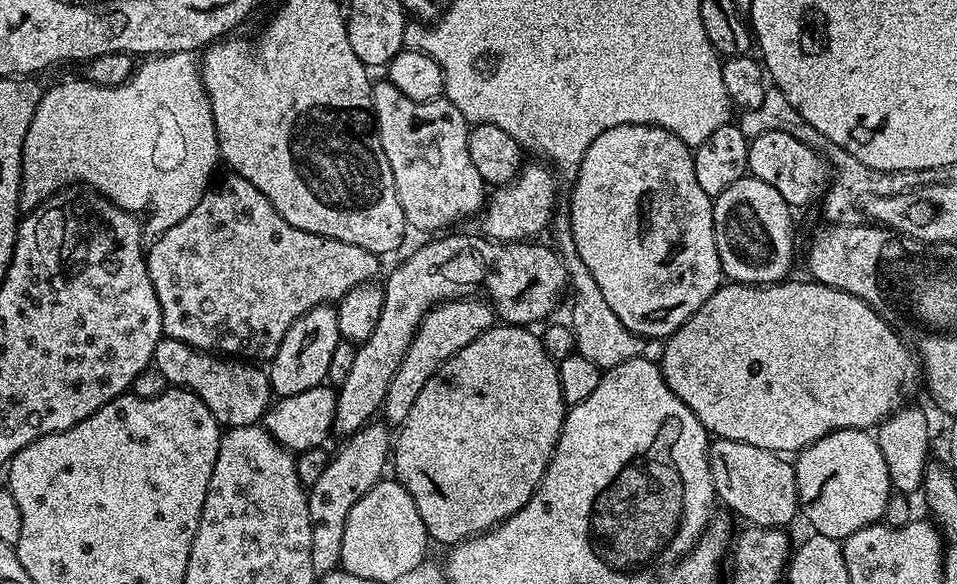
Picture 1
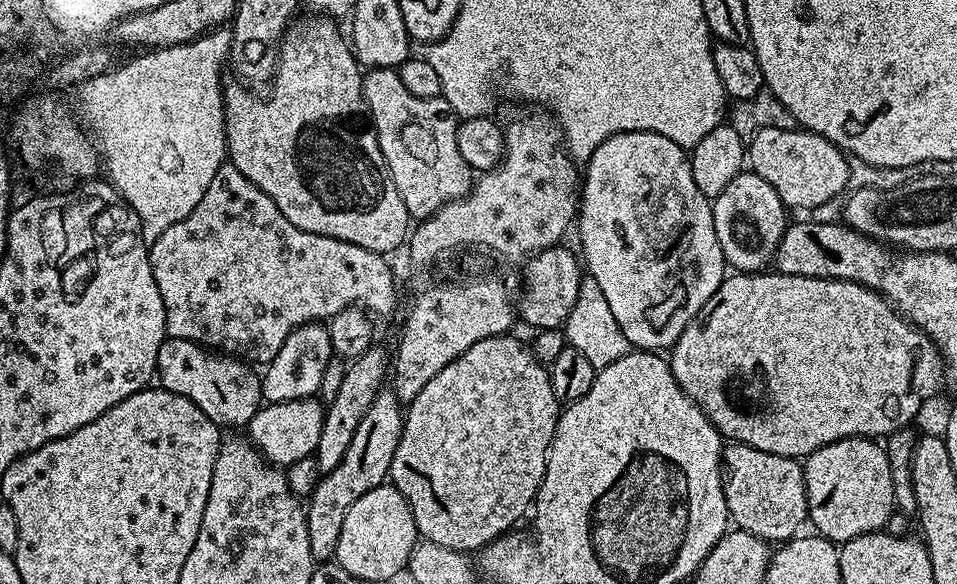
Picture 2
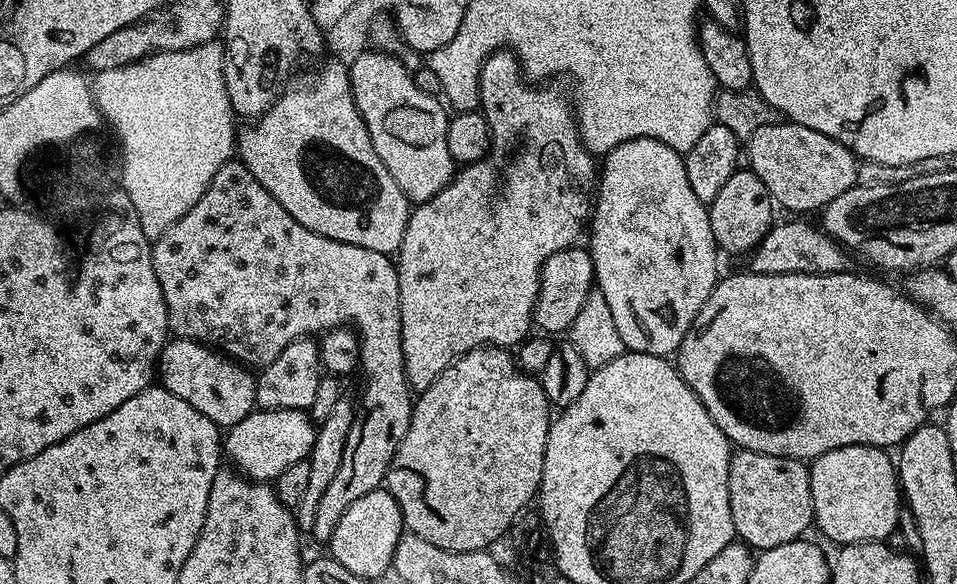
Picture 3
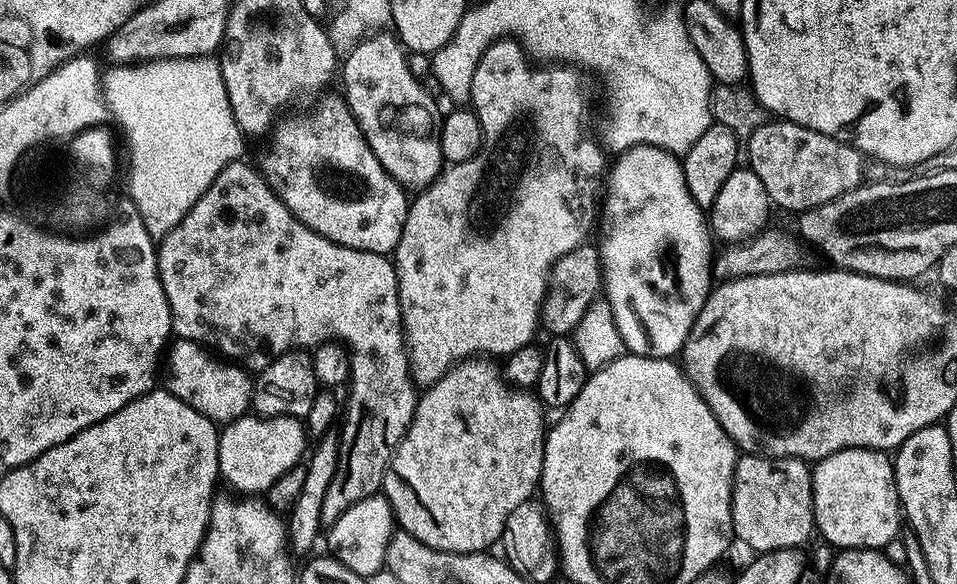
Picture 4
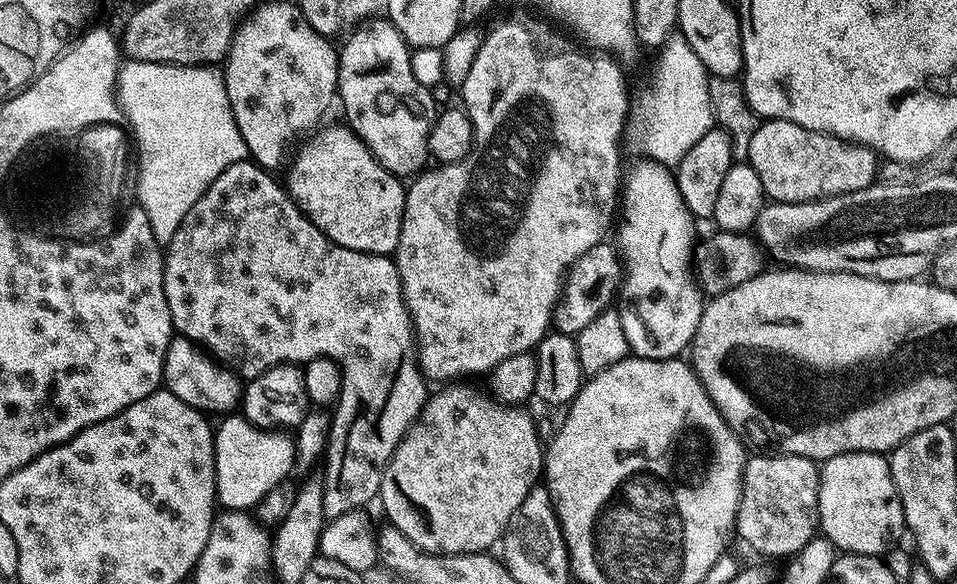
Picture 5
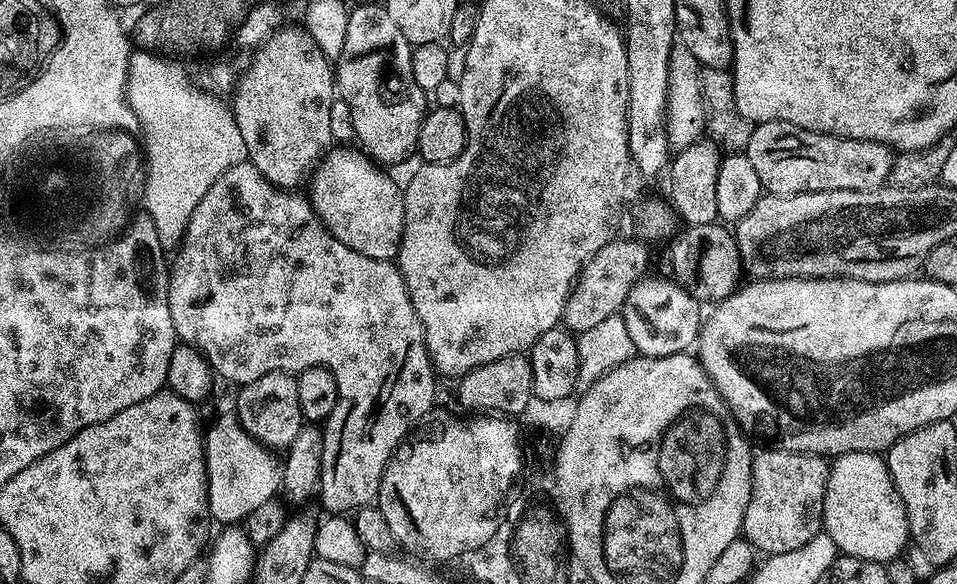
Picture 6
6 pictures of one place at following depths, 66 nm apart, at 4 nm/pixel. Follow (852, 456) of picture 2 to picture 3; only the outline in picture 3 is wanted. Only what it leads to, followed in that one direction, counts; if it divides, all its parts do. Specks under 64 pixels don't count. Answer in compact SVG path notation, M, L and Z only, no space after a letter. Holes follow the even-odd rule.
M855 444L830 450L811 461L808 477L812 487L814 524L836 546L861 544L863 540L884 542L898 528L902 493L897 465L888 455L885 449Z

